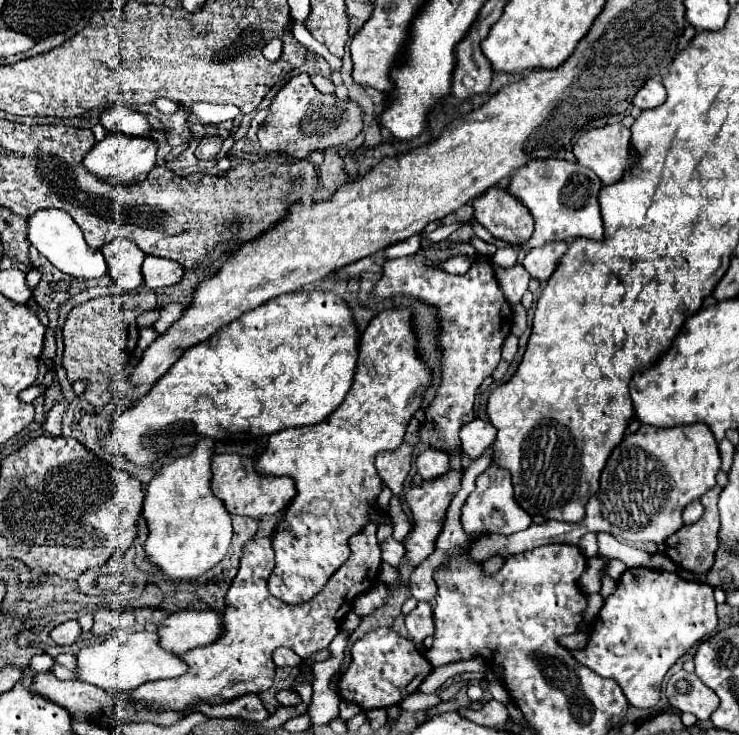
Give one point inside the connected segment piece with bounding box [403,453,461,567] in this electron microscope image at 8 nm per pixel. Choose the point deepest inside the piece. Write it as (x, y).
(428, 502)

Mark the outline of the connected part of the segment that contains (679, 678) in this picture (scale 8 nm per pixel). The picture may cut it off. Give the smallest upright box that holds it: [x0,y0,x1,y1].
[667,671,719,719]

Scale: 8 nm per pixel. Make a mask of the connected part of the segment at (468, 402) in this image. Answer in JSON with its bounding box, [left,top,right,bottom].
[375,243,511,451]

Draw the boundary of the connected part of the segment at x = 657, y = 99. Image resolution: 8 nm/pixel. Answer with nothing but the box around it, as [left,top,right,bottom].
[633,79,667,109]

